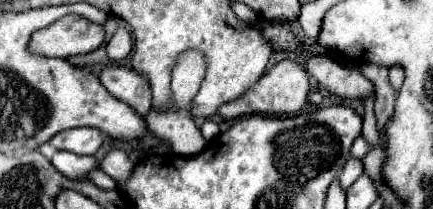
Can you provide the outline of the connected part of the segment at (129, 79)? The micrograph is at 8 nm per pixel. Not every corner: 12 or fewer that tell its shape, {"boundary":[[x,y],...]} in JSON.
{"boundary":[[108,66],[100,82],[138,116],[150,112],[148,80]]}

